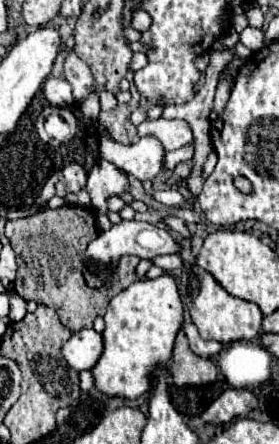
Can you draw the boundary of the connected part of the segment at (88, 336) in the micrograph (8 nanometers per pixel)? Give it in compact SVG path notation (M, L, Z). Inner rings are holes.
M80 330L64 344L62 354L72 368L82 372L98 362L102 350L102 336L96 330Z

